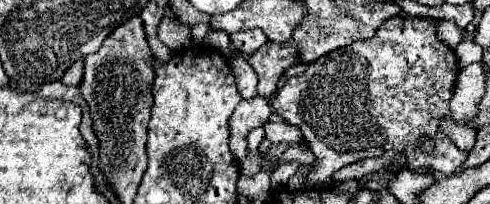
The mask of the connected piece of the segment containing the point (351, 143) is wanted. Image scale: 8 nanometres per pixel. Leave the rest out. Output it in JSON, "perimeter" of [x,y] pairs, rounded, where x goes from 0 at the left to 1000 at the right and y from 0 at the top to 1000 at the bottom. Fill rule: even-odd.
{"perimeter":[[[802,78],[773,127],[761,186],[729,196],[704,235],[680,245],[635,304],[618,363],[590,382],[565,451],[557,529],[590,608],[614,637],[622,706],[643,755],[643,794],[622,863],[635,922],[676,912],[676,863],[692,824],[741,775],[778,765],[790,735],[822,745],[835,824],[884,824],[904,853],[924,853],[945,804],[945,775],[953,775],[953,745],[929,725],[929,706],[900,647],[896,598],[900,578],[920,588],[916,490],[929,441],[933,363],[933,275],[924,235],[896,206],[892,118],[884,98]],[[859,676],[880,676],[888,696],[880,755],[859,745]]]}

